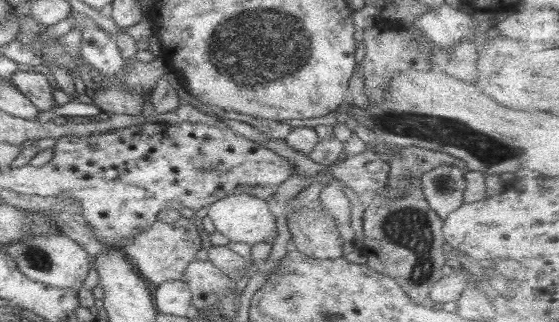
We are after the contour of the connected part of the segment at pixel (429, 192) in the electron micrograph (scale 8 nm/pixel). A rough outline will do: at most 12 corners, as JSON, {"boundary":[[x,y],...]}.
{"boundary":[[443,163],[420,177],[442,221],[463,205],[464,173]]}

